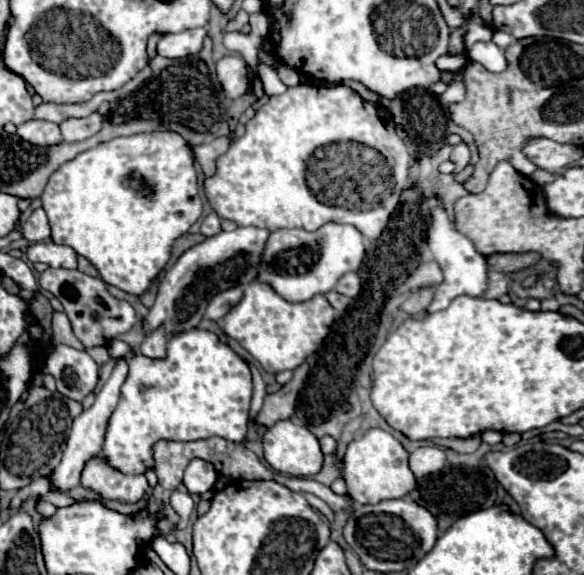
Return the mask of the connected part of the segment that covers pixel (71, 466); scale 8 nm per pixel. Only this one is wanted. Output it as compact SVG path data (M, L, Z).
M119 361L117 367L115 367L115 371L113 371L113 375L109 377L109 381L97 391L95 403L93 403L89 409L85 409L85 411L73 421L71 435L69 435L69 439L67 439L67 447L65 447L65 451L63 451L61 463L55 467L55 471L51 471L51 473L47 475L47 479L51 481L51 489L53 489L53 491L69 491L69 489L77 487L85 463L87 463L89 459L101 455L101 445L103 445L105 427L107 427L107 421L109 421L113 409L117 407L119 389L121 389L125 377L127 377L127 361Z

